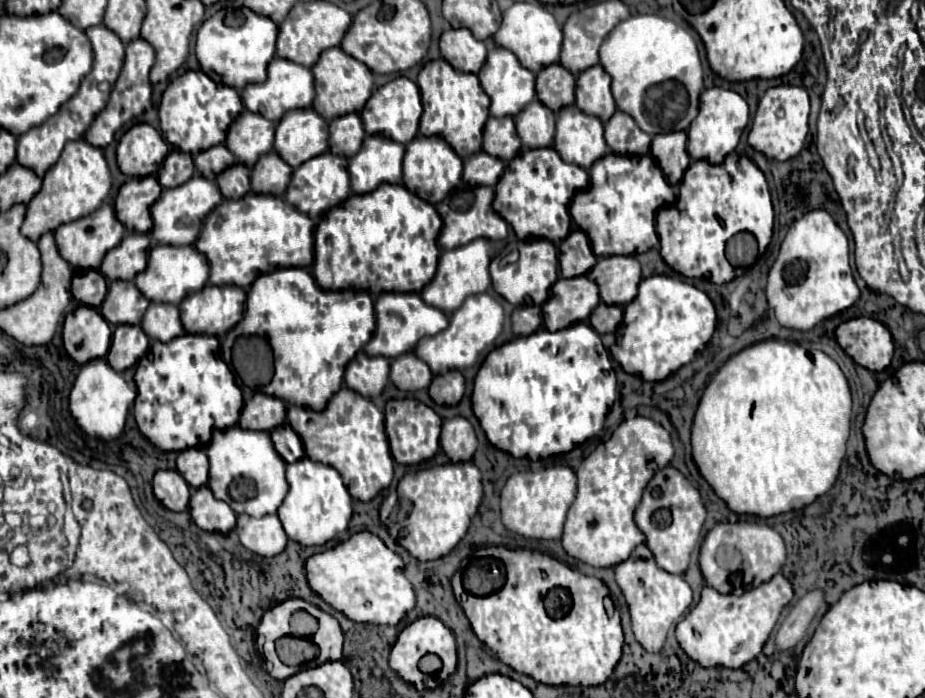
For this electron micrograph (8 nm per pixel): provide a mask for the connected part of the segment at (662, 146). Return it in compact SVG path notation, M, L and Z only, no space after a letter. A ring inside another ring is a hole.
M677 131L655 135L651 143L651 155L655 157L655 161L659 161L659 167L663 169L667 181L671 185L677 185L691 161L687 155L687 133Z

